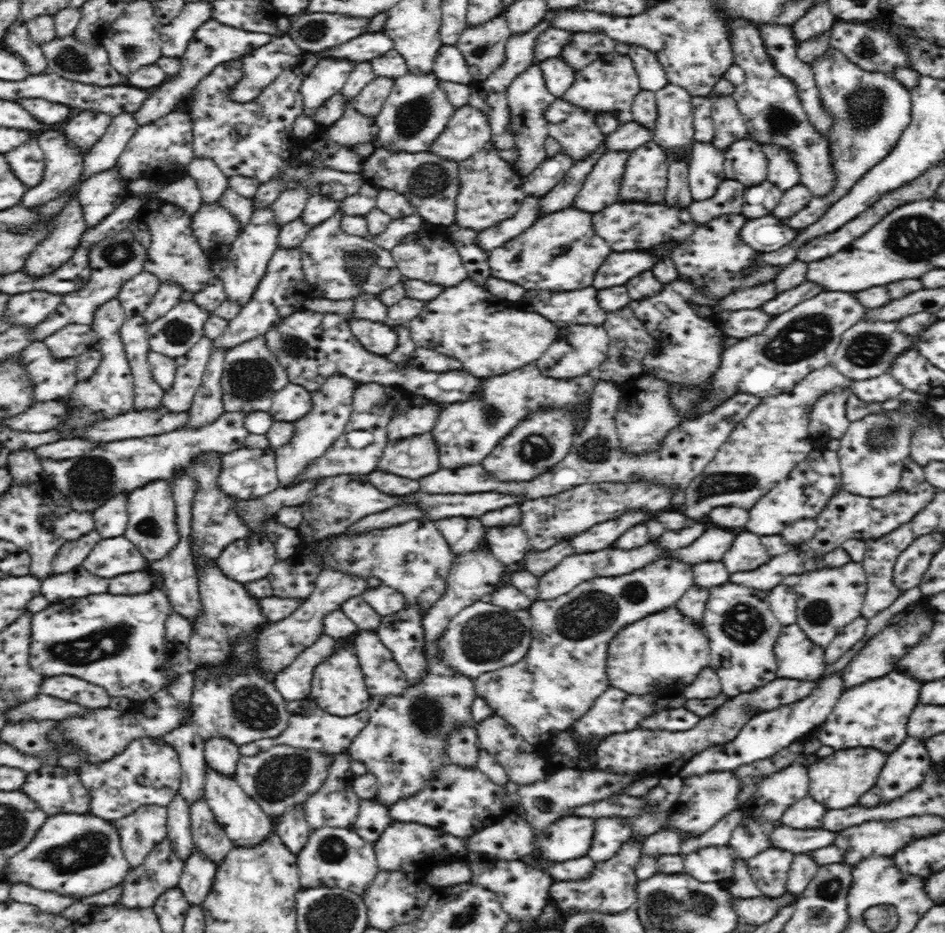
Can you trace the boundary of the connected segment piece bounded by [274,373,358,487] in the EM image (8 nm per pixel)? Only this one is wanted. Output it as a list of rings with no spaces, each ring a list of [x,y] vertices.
[[[338,373],[329,376],[325,381],[326,384],[322,384],[322,388],[318,390],[318,394],[311,396],[310,412],[305,417],[293,422],[295,429],[292,438],[284,446],[274,450],[278,480],[282,487],[288,487],[302,471],[305,471],[305,468],[310,463],[313,463],[314,459],[317,459],[324,452],[328,451],[329,446],[345,431],[346,424],[349,423],[353,411],[353,396],[358,385],[352,379]]]

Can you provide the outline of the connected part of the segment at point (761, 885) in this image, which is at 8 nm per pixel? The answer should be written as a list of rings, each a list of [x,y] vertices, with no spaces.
[[[771,846],[747,860],[754,884],[766,897],[781,897],[786,892],[786,880],[794,855]]]

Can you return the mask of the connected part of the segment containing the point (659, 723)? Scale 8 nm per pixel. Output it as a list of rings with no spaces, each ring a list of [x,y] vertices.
[[[683,706],[677,709],[666,709],[649,717],[639,724],[640,729],[682,732],[694,728],[701,720],[700,716],[686,710]]]

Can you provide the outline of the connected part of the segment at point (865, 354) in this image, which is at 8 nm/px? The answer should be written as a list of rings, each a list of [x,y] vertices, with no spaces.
[[[863,319],[858,321],[842,334],[842,340],[830,365],[854,381],[868,380],[888,372],[898,354],[902,354],[914,344],[912,336],[900,332],[898,325],[898,320],[894,322],[874,322]]]

